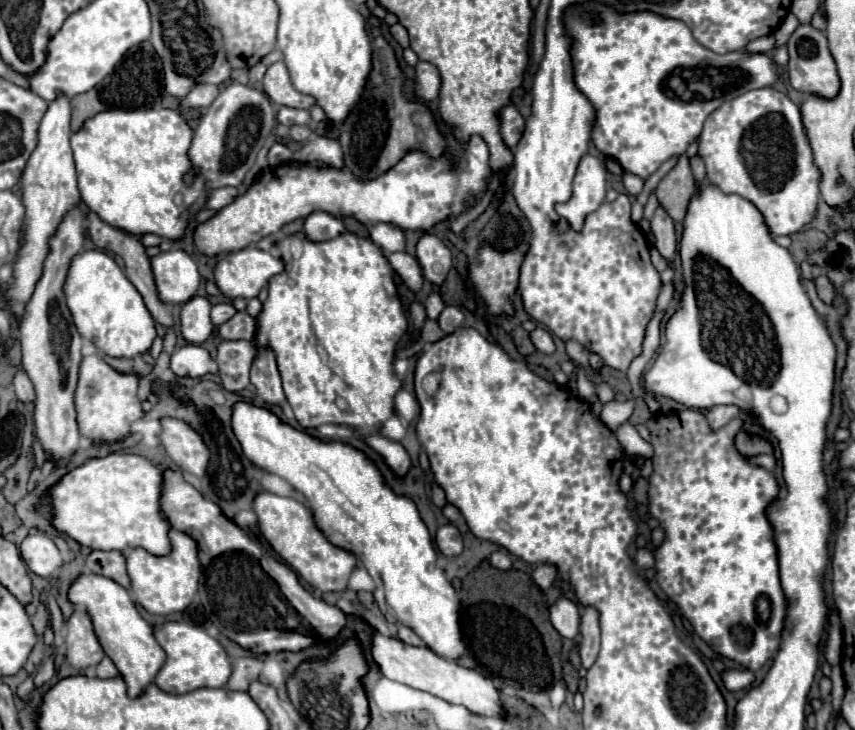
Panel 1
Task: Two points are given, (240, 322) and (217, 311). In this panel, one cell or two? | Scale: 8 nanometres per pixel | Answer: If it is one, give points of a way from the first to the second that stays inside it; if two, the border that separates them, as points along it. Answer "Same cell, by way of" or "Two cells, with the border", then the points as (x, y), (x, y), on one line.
Two cells, with the border (216, 328), (230, 320), (239, 309)

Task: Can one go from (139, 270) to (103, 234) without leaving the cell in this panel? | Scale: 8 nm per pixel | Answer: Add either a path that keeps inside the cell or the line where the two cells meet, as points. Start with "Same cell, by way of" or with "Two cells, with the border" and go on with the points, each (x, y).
Same cell, by way of (121, 251)

